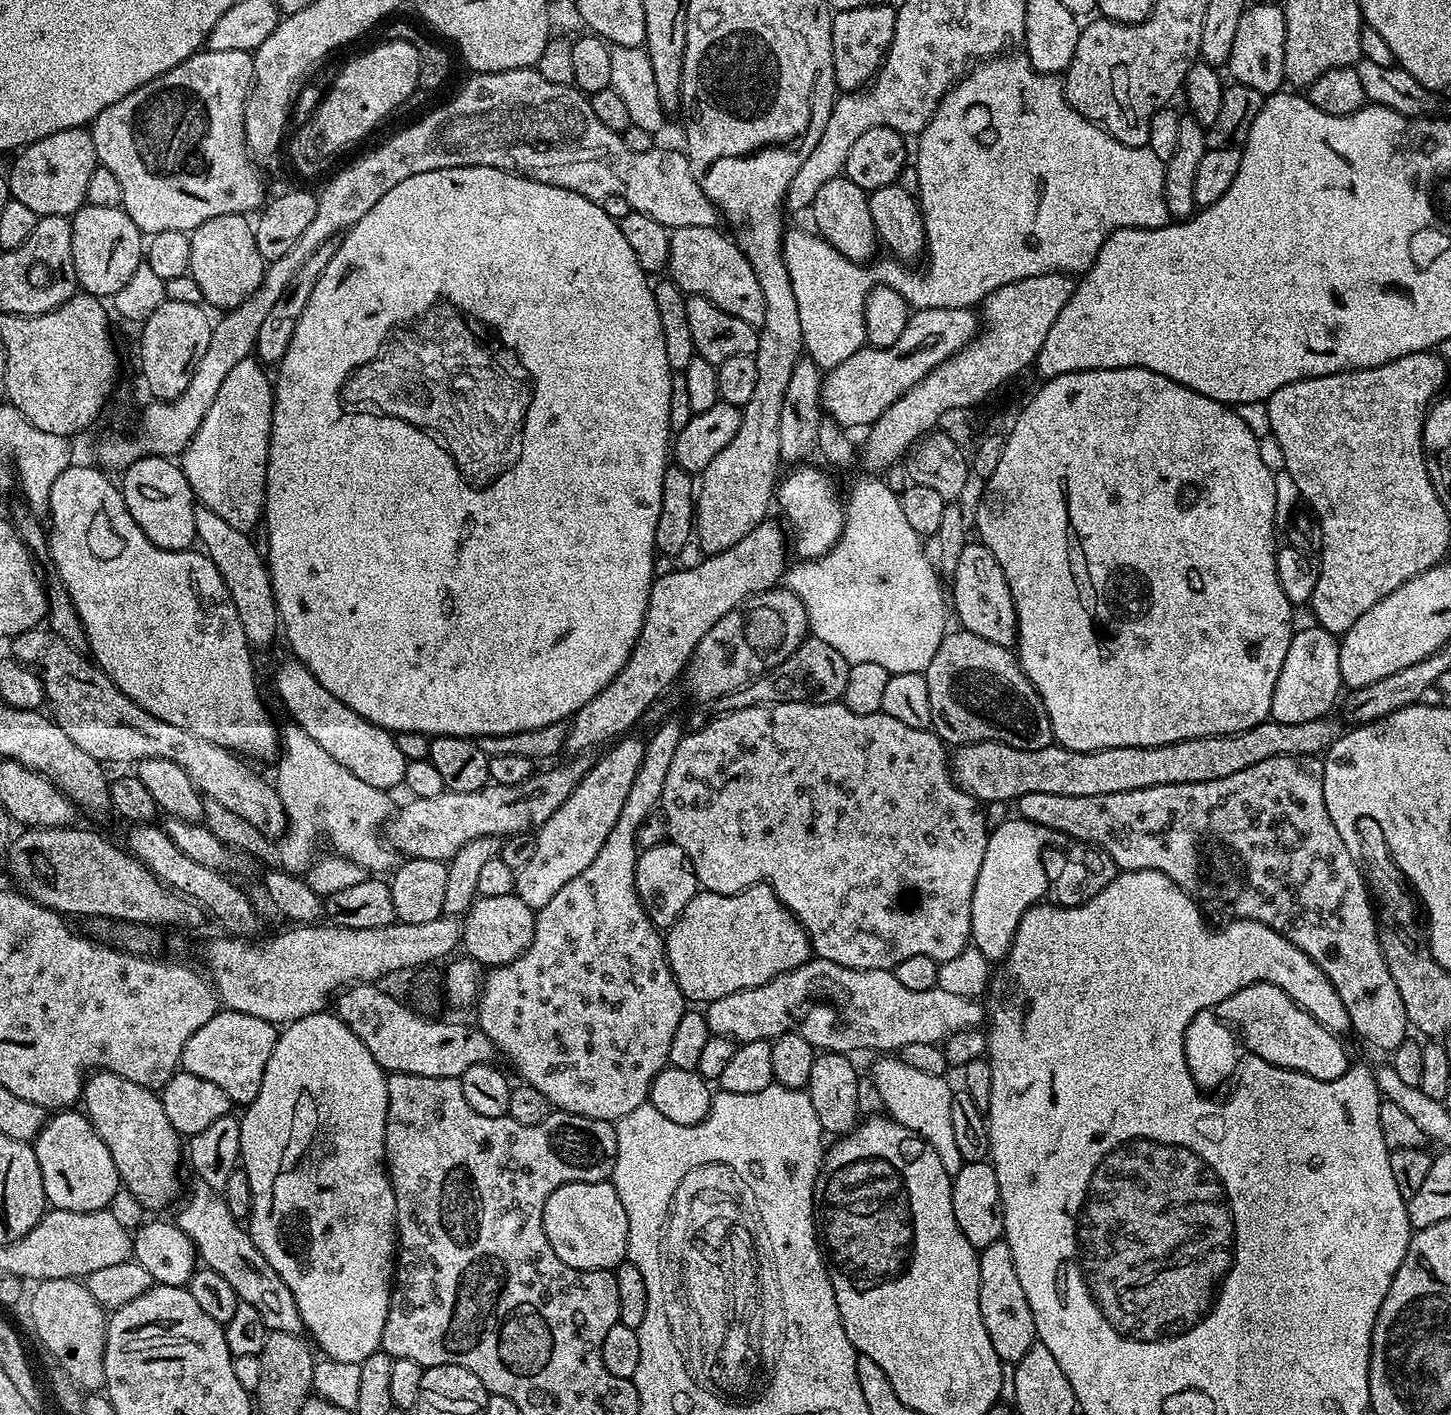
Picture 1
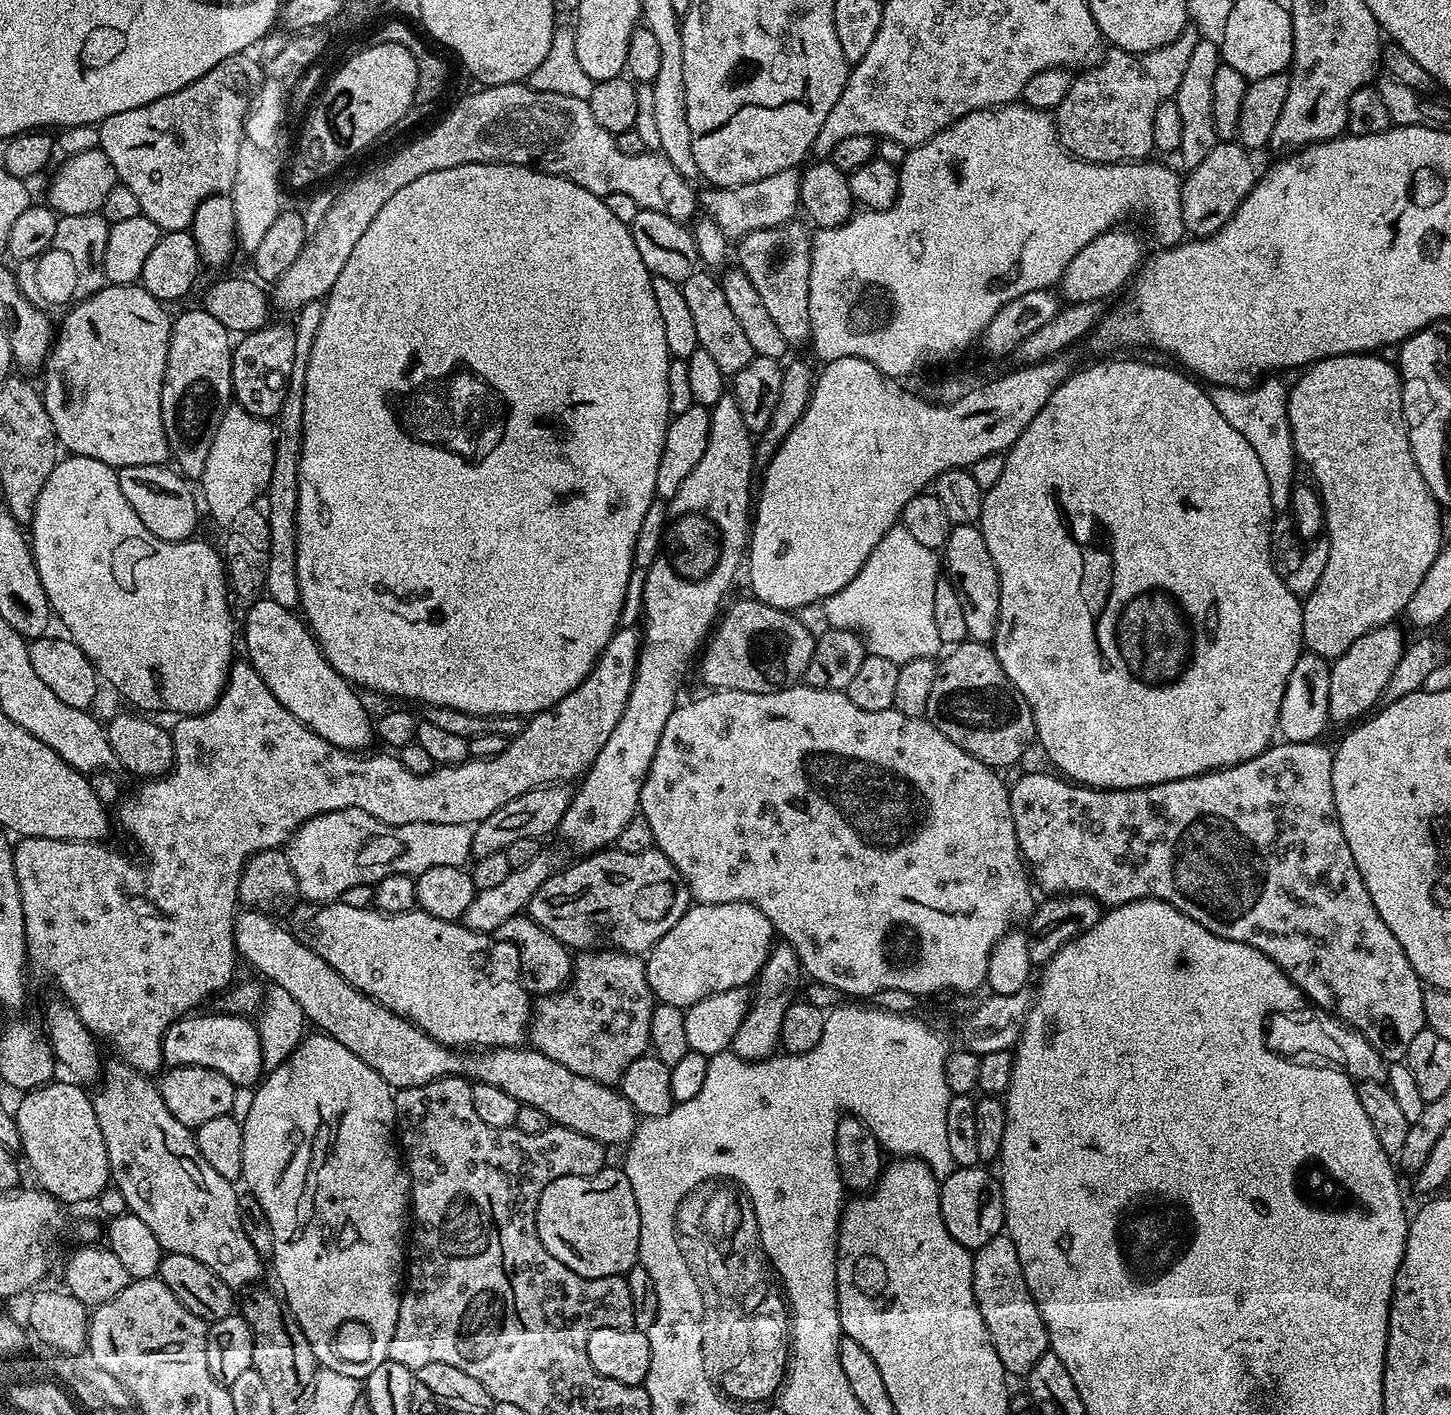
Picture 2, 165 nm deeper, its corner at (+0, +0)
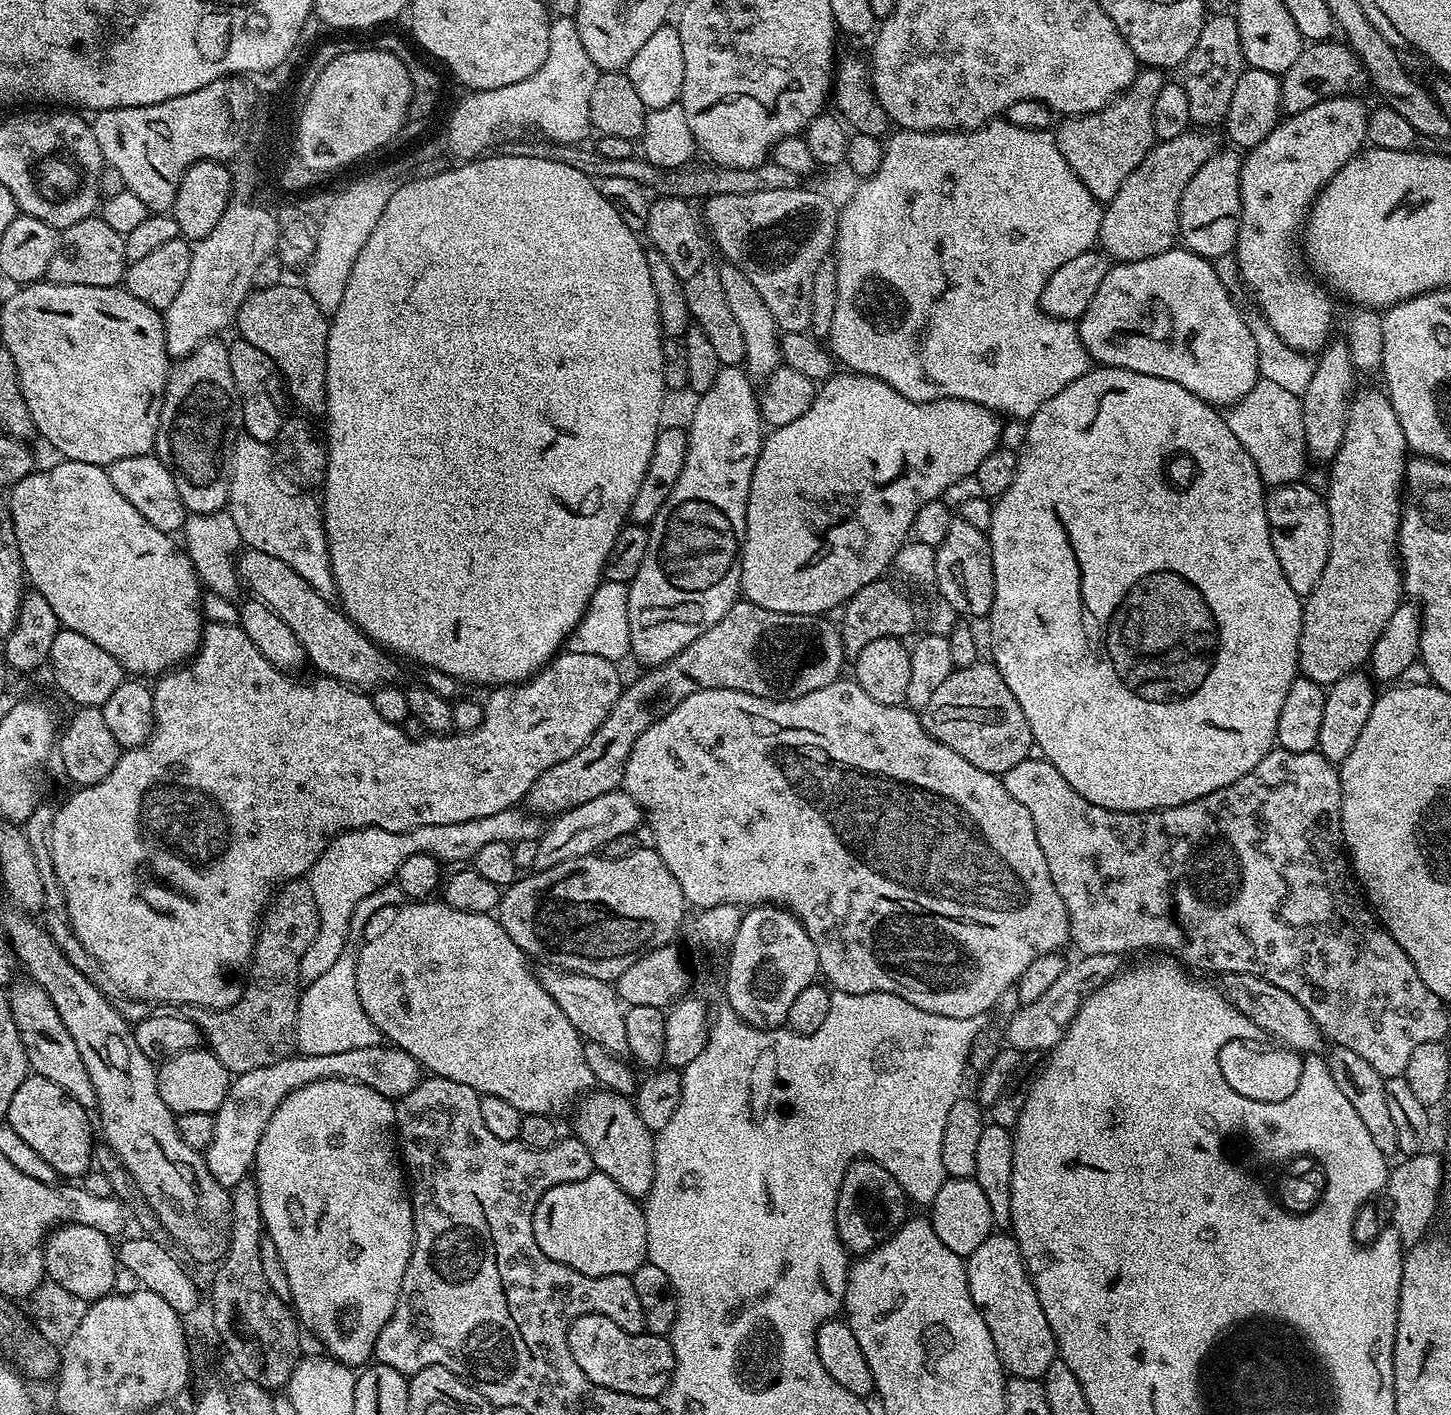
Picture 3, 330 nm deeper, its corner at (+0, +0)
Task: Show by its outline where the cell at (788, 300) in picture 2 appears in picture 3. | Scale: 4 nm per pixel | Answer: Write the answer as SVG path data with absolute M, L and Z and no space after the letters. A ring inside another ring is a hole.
M801 186L794 189L784 190L760 190L758 193L750 194L718 194L717 196L707 197L703 201L704 216L702 212L702 224L706 229L707 235L714 243L720 247L720 252L724 255L723 259L735 266L738 270L742 270L742 274L746 274L746 278L750 278L750 283L758 290L758 295L761 296L762 302L766 302L770 314L774 314L774 322L777 329L781 333L786 332L808 332L811 329L810 322L810 290L814 287L814 273L818 271L818 266L822 261L829 259L830 253L833 251L836 243L836 217L838 209L831 202L828 194L823 192L811 192L807 186Z

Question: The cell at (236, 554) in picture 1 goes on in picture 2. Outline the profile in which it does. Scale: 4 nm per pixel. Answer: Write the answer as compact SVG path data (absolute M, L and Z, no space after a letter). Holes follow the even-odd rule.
M139 283L135 284L108 284L102 287L78 304L73 304L63 313L64 321L58 324L58 331L52 341L52 348L48 351L47 358L44 359L42 375L44 375L44 388L42 384L42 395L46 414L50 414L50 422L56 431L56 439L61 449L67 450L73 456L85 456L94 458L98 462L106 462L106 466L115 468L129 468L130 466L146 466L147 464L167 465L170 460L168 450L168 439L164 433L164 423L162 422L162 382L164 381L164 370L166 368L166 358L168 357L168 342L172 333L173 317L168 316L168 312L163 303L153 298Z

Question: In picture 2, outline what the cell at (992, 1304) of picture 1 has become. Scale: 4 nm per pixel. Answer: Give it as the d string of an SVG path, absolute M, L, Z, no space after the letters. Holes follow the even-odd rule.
M995 1236L986 1242L986 1246L975 1249L972 1257L972 1281L978 1310L986 1322L986 1330L990 1330L994 1350L998 1350L998 1358L1002 1358L1004 1371L1012 1378L1027 1377L1028 1372L1034 1370L1038 1358L1049 1351L1048 1331L1026 1286L1022 1262L1018 1262L1018 1250L1009 1236Z

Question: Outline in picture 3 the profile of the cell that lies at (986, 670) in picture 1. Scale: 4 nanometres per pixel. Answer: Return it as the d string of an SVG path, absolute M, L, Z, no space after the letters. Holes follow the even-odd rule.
M977 662L953 670L919 717L935 740L950 746L954 754L962 754L978 770L1003 774L1010 766L1029 759L1028 751L1033 743L1026 714L1022 714L1018 698L1010 694L1010 686L1006 686L1002 674L991 662Z

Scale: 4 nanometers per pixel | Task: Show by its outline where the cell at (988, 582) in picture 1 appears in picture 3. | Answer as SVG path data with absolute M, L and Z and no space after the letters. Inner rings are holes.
M953 519L946 538L936 548L935 586L940 587L939 599L961 617L987 617L994 602L994 562L992 547L986 533L974 530L970 522Z

